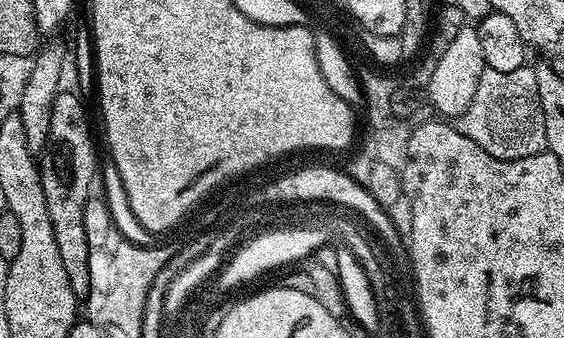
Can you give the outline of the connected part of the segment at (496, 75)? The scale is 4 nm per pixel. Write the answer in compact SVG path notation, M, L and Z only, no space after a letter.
M524 66L508 72L484 68L481 82L477 82L477 94L473 94L469 110L458 117L457 127L465 138L473 138L473 142L493 158L516 160L546 152L545 114L537 94L535 68Z

